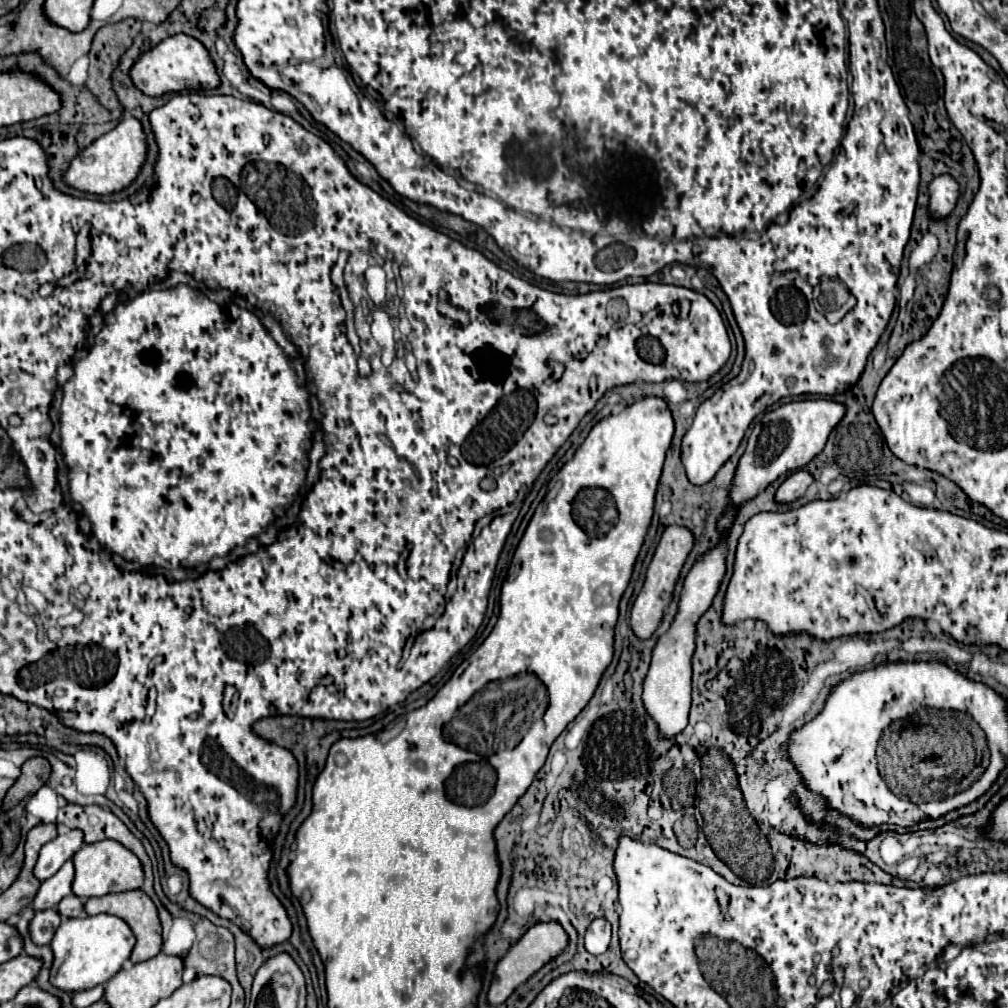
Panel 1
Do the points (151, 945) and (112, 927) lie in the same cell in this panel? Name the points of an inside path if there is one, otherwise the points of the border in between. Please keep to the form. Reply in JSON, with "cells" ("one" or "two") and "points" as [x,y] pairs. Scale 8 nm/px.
{"cells":"two","points":[[86,916],[104,913],[114,915],[127,923],[136,939],[129,963]]}

